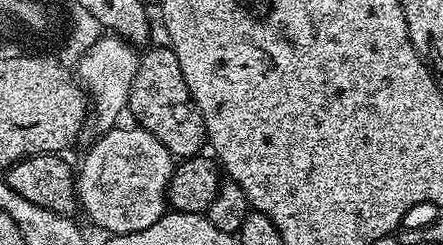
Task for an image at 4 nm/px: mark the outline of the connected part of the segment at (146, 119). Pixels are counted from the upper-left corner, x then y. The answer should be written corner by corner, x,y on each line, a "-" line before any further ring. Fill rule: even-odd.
168,45
152,47
138,58
135,77
131,81
128,114
137,118
134,119
136,126
155,136
178,160
200,155
207,143
205,126
187,89
187,81
183,81
179,57
175,57
173,48

